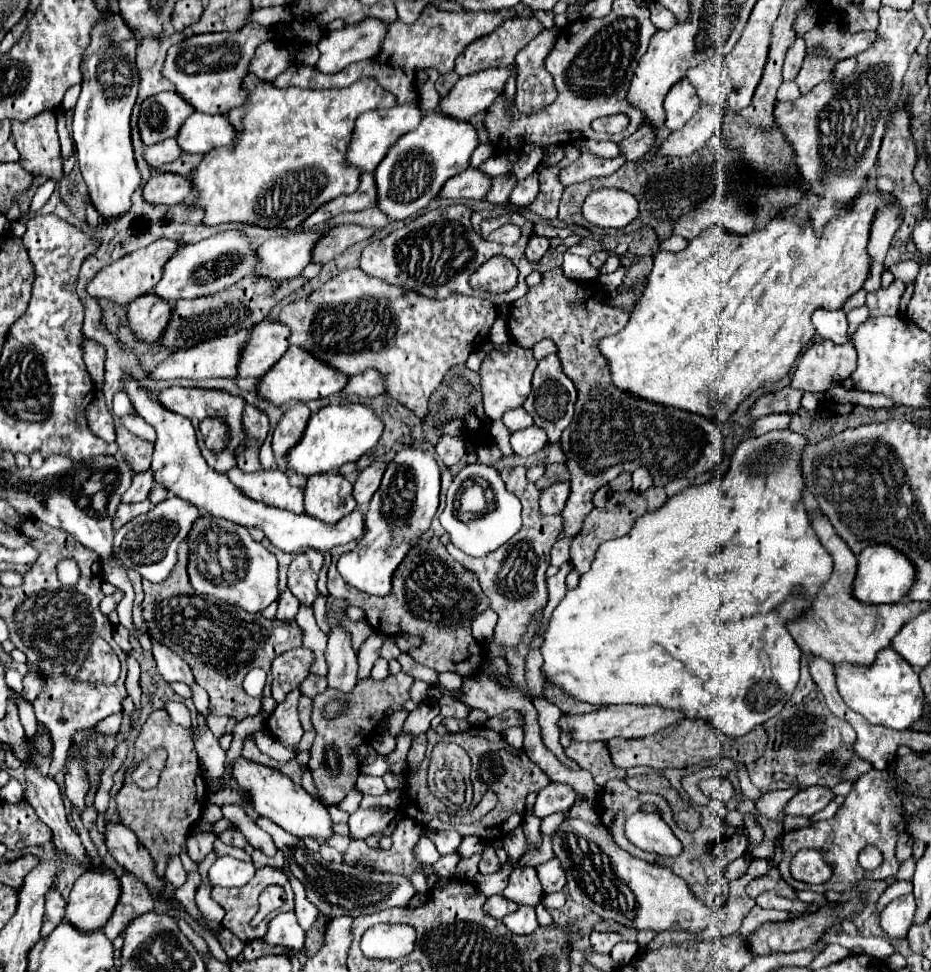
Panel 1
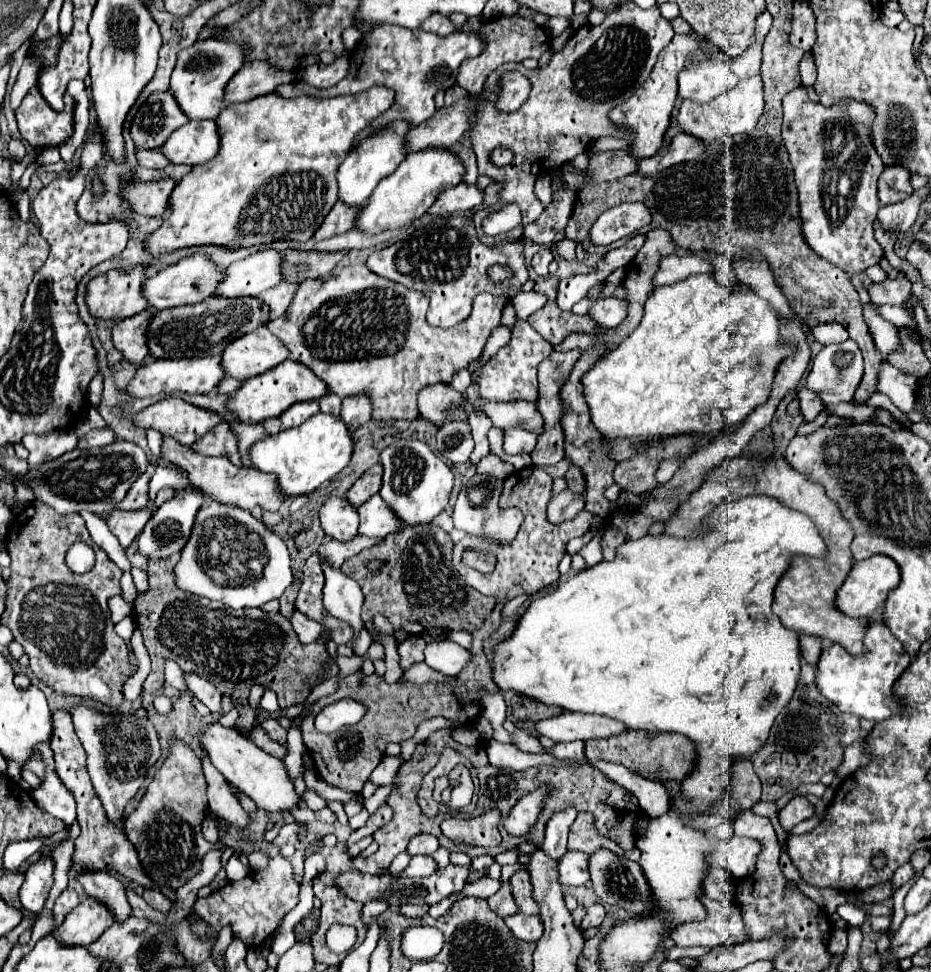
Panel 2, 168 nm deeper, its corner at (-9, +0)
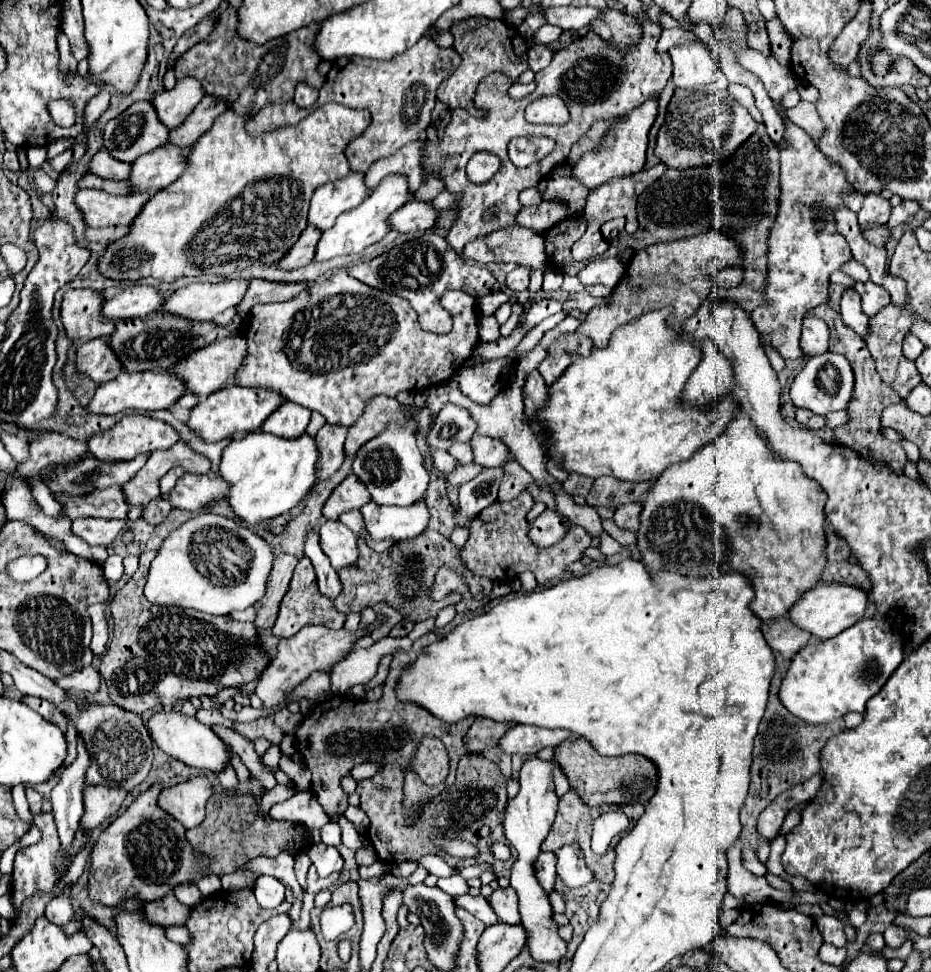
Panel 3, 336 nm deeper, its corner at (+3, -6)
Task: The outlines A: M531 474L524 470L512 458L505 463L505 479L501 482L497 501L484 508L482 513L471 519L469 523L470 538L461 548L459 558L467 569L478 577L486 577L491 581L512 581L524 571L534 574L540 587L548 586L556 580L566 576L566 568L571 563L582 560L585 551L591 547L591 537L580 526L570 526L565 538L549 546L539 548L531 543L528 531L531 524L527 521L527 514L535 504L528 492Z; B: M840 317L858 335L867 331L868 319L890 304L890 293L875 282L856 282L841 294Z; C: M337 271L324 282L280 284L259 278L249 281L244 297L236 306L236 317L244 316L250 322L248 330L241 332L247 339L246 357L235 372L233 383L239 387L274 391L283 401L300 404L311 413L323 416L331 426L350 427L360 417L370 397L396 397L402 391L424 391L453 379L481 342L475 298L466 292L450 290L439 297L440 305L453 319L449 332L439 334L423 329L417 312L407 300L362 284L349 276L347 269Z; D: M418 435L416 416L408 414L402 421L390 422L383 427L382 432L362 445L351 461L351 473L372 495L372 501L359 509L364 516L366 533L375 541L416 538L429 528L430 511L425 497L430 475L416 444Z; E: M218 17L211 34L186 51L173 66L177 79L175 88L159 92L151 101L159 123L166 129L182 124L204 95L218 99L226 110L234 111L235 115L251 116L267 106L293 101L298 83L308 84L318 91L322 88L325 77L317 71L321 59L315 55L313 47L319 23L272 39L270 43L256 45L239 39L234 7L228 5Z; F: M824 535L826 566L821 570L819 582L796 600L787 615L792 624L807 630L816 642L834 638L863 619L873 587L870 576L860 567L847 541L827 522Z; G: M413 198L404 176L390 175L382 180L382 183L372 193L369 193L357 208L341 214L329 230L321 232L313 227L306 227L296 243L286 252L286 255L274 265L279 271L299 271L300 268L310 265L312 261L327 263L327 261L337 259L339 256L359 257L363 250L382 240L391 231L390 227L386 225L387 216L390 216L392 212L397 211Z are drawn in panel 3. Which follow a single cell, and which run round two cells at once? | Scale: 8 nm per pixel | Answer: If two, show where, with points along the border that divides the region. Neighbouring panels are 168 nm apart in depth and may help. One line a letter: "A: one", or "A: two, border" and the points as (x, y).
A: two, border (527, 489), (514, 499), (497, 501)
B: two, border (853, 286), (860, 297), (861, 310), (868, 317)
C: two, border (308, 283), (288, 299), (255, 304), (248, 311), (247, 318)
D: two, border (424, 499), (418, 499), (414, 503), (404, 506), (380, 504), (372, 501)
E: two, border (177, 80), (187, 77), (196, 78), (204, 94)
F: two, border (819, 581), (847, 583), (851, 586), (859, 587), (869, 596)
G: two, border (321, 232), (314, 248), (313, 260)

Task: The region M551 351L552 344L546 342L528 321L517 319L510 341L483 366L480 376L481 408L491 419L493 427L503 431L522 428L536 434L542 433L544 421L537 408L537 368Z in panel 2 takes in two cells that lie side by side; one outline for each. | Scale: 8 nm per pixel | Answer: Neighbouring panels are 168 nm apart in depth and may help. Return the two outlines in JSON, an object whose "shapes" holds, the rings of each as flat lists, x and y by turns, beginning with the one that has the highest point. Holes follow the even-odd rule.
{"shapes":[[[517,319,511,338,506,345,491,358,482,369,479,392,481,399,489,402,501,403,512,401,528,401,537,403,539,382,537,368,552,351,552,344,530,326,528,321]],[[481,399,481,408,491,419,493,427,503,431,513,428,522,428,536,434,543,431,544,421,537,403,528,401,494,403]]]}

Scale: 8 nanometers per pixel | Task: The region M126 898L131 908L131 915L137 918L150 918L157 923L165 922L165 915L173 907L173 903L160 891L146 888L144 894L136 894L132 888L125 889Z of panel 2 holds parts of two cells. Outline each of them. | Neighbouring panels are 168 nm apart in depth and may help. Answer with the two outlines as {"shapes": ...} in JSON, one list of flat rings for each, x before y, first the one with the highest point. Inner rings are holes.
{"shapes":[[[152,887,146,888,142,897,144,897,149,906,163,912,165,915,173,907,173,903,166,896,161,894,160,891,152,889]],[[126,888,125,893,131,908,131,915,137,916,137,918,150,918,157,923,165,922,165,914,149,906,144,897,136,894,132,888]]]}

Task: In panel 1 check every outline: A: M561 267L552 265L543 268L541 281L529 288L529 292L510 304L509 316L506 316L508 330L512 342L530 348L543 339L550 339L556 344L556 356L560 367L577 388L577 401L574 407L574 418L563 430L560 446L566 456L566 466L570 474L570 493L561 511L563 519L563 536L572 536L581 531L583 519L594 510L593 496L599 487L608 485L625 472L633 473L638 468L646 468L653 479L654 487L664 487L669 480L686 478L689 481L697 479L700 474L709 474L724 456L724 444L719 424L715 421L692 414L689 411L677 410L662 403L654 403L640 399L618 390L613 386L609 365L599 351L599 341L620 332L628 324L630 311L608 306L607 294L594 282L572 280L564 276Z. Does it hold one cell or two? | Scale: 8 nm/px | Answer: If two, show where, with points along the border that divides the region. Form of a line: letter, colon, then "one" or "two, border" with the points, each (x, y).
A: one

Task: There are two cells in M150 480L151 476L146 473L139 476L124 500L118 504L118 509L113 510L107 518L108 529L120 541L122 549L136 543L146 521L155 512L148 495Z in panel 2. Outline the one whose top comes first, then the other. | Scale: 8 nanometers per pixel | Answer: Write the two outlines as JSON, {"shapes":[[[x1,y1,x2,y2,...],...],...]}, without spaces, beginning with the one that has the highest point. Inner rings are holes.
{"shapes":[[[146,473,139,476,138,480,128,490,124,500,118,504,118,509,128,511,141,510,149,504,152,504,148,495,150,480,151,476]],[[152,504,141,510,113,510,107,518,107,525,112,535,120,541,122,549,129,548,132,543,136,543,137,536,140,535,147,520,150,520,155,508]]]}

